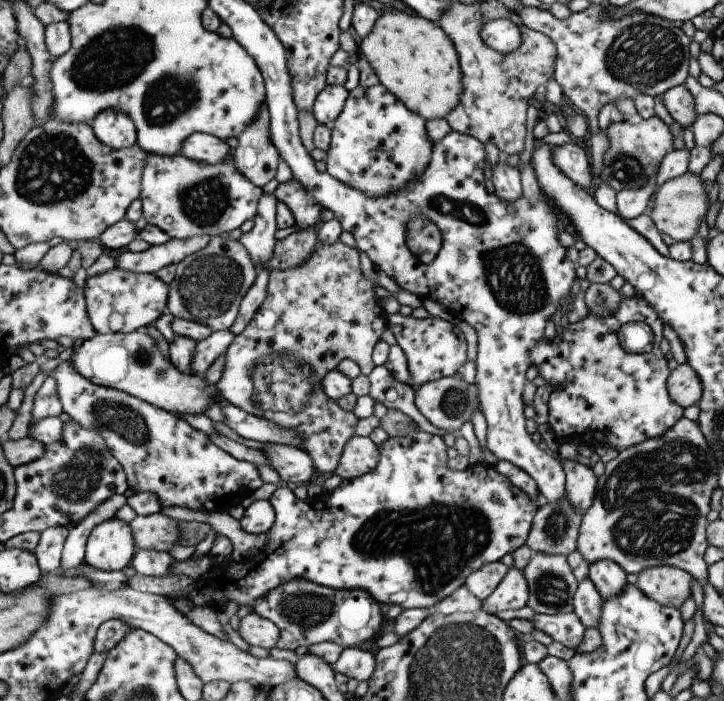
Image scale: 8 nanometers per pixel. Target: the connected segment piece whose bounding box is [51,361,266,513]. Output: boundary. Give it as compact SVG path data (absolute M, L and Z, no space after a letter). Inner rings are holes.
M70 361L56 366L51 375L56 380L63 412L66 412L74 422L78 422L82 428L96 430L101 438L106 440L112 456L124 468L129 488L127 495L138 492L153 493L160 502L161 510L178 506L202 512L228 513L238 504L239 499L249 496L264 485L266 479L258 474L258 468L254 463L238 460L228 452L224 452L222 448L210 442L207 434L192 428L180 416L156 408L128 392L94 384L84 376L80 376Z

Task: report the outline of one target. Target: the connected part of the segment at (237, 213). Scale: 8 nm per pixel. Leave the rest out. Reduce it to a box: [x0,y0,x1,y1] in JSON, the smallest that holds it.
[141,152,264,239]

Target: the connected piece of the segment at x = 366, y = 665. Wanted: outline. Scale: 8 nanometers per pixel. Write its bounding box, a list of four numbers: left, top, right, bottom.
[332,647,376,680]

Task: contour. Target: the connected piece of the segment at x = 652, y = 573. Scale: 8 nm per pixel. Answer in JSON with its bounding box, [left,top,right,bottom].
[636,566,693,610]

